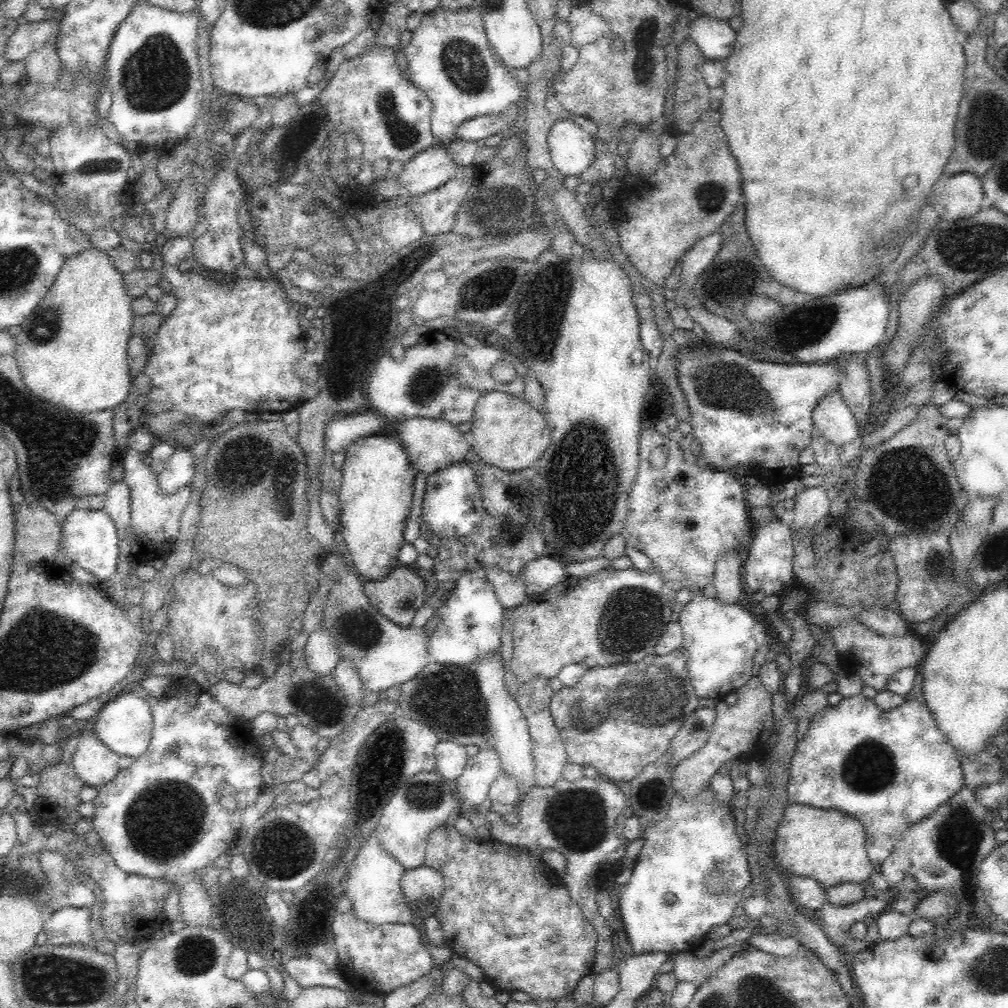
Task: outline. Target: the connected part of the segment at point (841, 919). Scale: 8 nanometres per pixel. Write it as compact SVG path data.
M871 893L867 898L862 899L860 902L855 902L852 904L847 904L846 906L834 906L830 903L826 903L820 908L819 925L824 929L827 937L836 945L842 949L846 949L847 952L851 952L848 942L844 940L846 938L846 932L849 932L850 927L856 924L858 921L863 921L867 916L877 917L878 914L889 906L891 901L885 900L883 898L874 897Z

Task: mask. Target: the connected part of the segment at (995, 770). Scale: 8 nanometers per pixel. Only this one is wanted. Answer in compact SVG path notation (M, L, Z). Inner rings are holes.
M982 751L973 759L962 759L965 785L972 789L988 786L1002 776L1000 760L988 751Z

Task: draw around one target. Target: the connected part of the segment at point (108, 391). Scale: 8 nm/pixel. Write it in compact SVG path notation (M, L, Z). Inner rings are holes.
M88 248L64 264L48 294L21 325L22 332L14 337L16 346L13 354L24 385L42 402L56 405L64 411L87 415L94 411L112 410L128 396L130 373L127 346L135 314L130 305L133 298L126 291L122 276L104 250Z

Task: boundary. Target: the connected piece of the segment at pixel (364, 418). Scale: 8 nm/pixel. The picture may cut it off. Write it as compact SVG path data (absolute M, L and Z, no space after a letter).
M374 412L334 418L326 426L325 448L333 453L345 451L357 438L380 434L388 425L388 420Z

